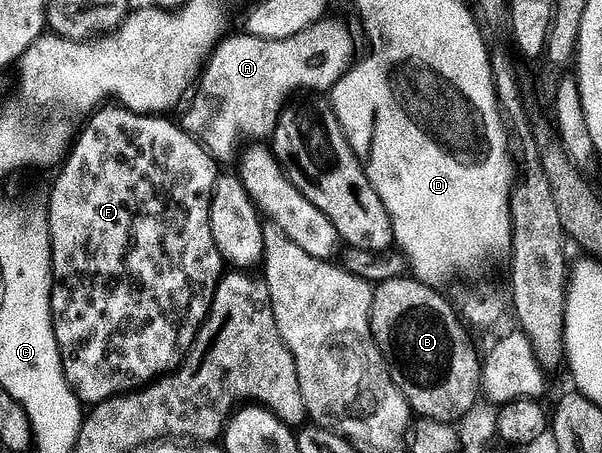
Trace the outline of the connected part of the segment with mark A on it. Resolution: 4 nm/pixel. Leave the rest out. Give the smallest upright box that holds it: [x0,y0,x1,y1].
[179,18,353,164]

